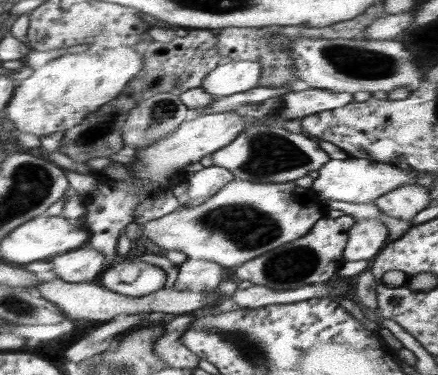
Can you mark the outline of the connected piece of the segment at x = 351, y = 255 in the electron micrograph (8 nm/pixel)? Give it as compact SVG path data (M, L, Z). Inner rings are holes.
M376 219L357 220L348 232L343 257L348 262L371 261L383 249L387 238L387 228L382 222Z

